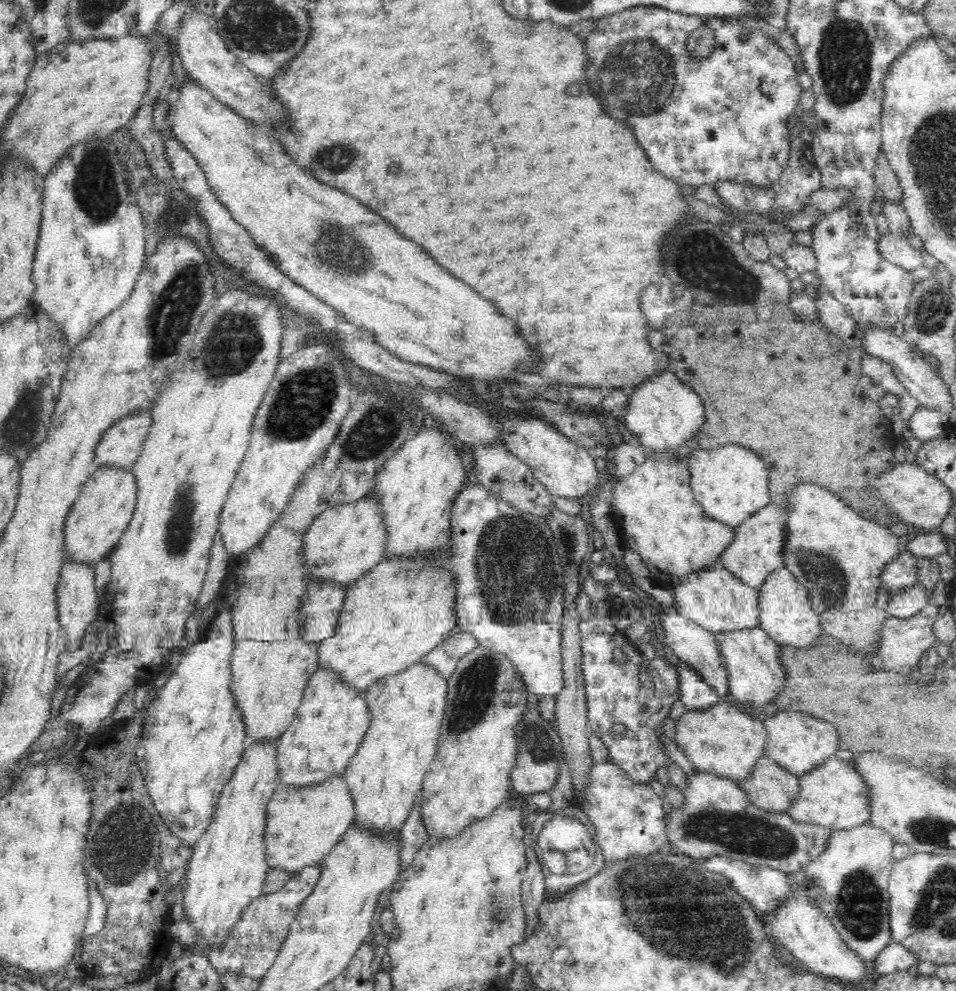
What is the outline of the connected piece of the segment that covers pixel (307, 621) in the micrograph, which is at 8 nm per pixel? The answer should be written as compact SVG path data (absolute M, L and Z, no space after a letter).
M316 577L302 598L302 627L306 642L320 643L336 637L336 626L344 608L348 586Z

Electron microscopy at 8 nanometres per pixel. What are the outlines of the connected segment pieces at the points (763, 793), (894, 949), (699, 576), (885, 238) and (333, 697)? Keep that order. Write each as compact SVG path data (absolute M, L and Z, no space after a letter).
M766 756L756 764L753 776L745 782L737 782L750 795L750 801L773 813L786 813L798 800L801 777L786 770Z
M892 942L873 961L874 970L883 975L900 970L913 971L916 964L921 960L914 951L910 951L910 949L907 949L900 943Z
M713 567L684 576L674 591L677 612L717 636L760 627L760 591L744 584L726 568Z
M890 232L882 234L878 249L885 259L909 271L924 265L922 253L912 247L903 234Z
M322 666L315 674L310 676L304 692L302 706L296 710L292 722L288 728L279 736L277 744L280 744L278 750L278 766L280 766L281 776L284 782L288 782L289 786L310 786L317 782L324 782L328 776L334 774L343 774L348 766L348 762L356 750L360 746L362 739L372 722L372 714L370 714L370 706L366 700L366 692L364 689L356 689L343 680L343 676L331 668L331 666Z

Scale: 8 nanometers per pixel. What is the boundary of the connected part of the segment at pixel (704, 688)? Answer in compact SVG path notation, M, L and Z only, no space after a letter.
M684 662L677 666L680 676L680 699L686 712L705 712L723 701L713 692L713 688L700 679L696 671L692 671Z

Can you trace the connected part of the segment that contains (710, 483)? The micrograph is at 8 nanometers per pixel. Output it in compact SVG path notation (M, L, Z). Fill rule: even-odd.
M742 446L698 449L685 457L689 464L692 491L698 503L714 520L733 529L771 503L770 472L764 460Z

